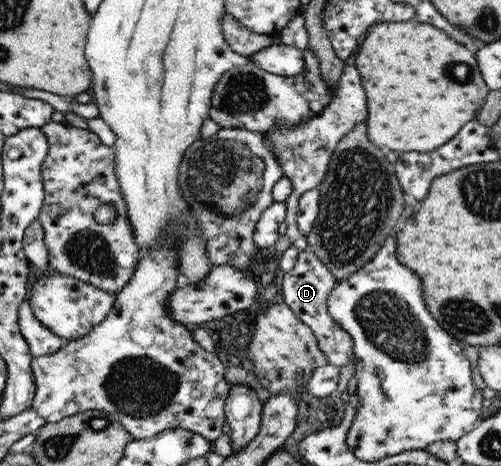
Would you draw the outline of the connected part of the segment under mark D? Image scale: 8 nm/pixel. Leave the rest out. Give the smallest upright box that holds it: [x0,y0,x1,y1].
[279,250,356,368]

